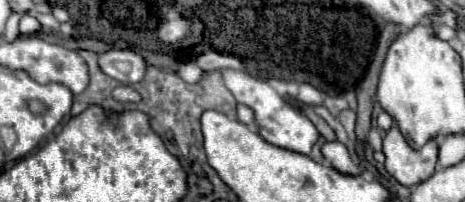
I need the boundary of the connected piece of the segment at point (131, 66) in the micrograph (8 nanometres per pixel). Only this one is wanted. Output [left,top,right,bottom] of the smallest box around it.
[99,49,147,85]

